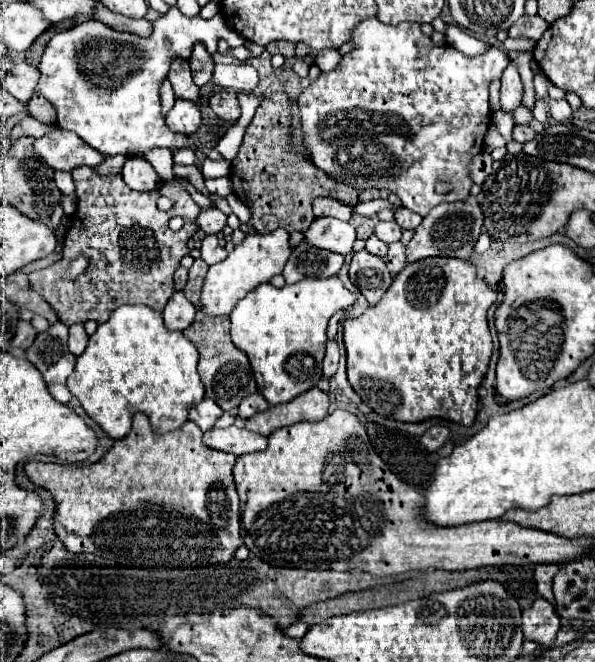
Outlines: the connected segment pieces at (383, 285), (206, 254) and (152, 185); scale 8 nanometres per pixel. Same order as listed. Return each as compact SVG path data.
M364 249L352 257L348 275L370 305L376 305L392 283L392 275L388 273L384 259Z
M206 235L202 239L202 259L208 263L208 265L214 265L218 261L224 261L228 257L228 251L220 245L218 237L216 235Z
M128 157L124 171L124 183L136 191L154 191L160 185L160 177L144 157Z

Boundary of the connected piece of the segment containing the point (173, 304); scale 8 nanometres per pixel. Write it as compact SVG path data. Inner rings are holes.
M182 291L174 293L170 297L170 301L166 303L164 307L164 325L166 329L170 331L184 331L186 327L190 327L190 323L194 321L194 315L196 315L196 309L194 305L184 297Z

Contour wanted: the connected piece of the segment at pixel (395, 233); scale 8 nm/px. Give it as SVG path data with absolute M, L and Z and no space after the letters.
M378 221L374 225L374 235L378 235L378 239L382 239L384 243L394 243L394 241L398 241L402 237L402 229L398 227L396 221L390 221L390 223Z

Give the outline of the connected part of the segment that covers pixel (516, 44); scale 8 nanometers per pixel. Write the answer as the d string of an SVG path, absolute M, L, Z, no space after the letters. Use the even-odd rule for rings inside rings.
M508 37L508 39L504 41L506 51L518 51L518 53L522 53L522 51L530 51L530 53L532 53L534 45L536 45L536 41L534 41L534 39L526 39L526 37L518 37L518 39Z

